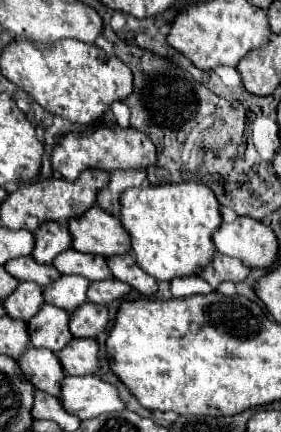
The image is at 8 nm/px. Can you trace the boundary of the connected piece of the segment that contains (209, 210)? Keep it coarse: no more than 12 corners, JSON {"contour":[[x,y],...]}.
{"contour":[[167,183],[121,195],[137,265],[199,275],[217,253],[215,193]]}

